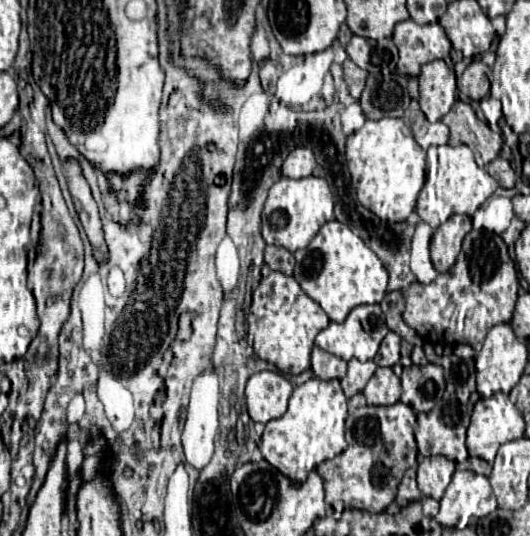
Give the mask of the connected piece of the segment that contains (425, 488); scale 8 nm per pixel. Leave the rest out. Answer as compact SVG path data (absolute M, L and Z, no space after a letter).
M442 455L426 457L418 465L418 489L426 497L440 499L450 483L454 471L456 471L454 461L442 457Z

